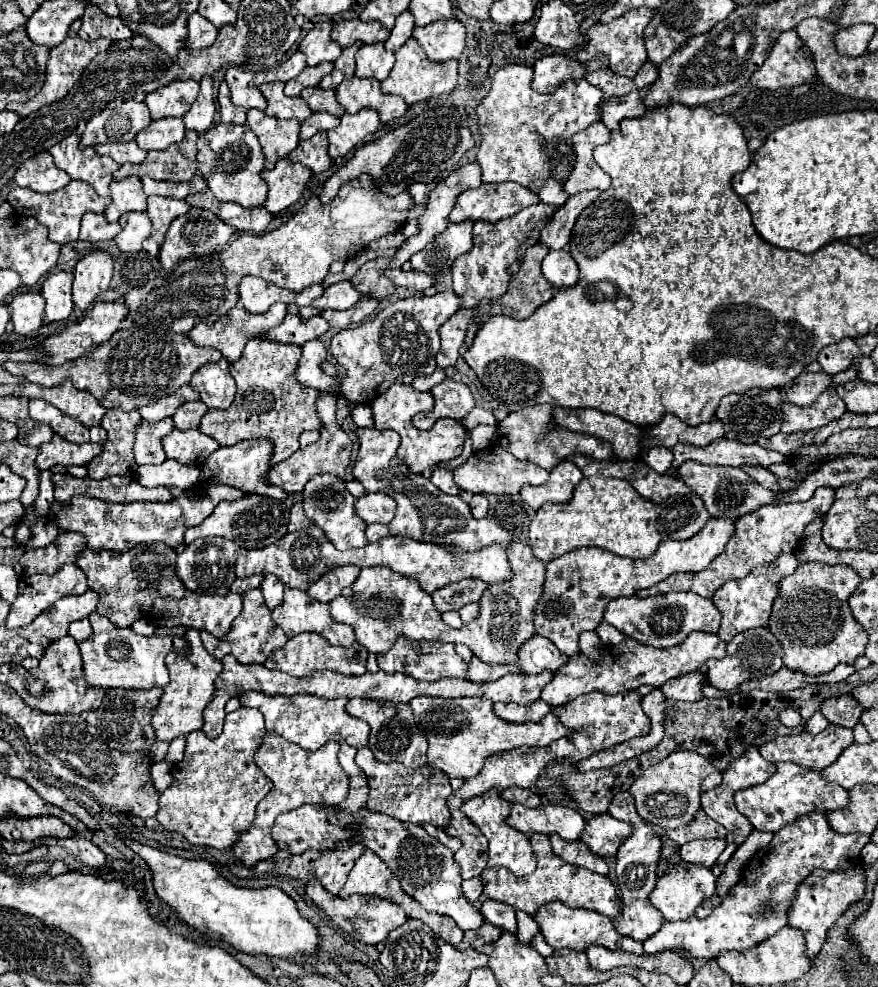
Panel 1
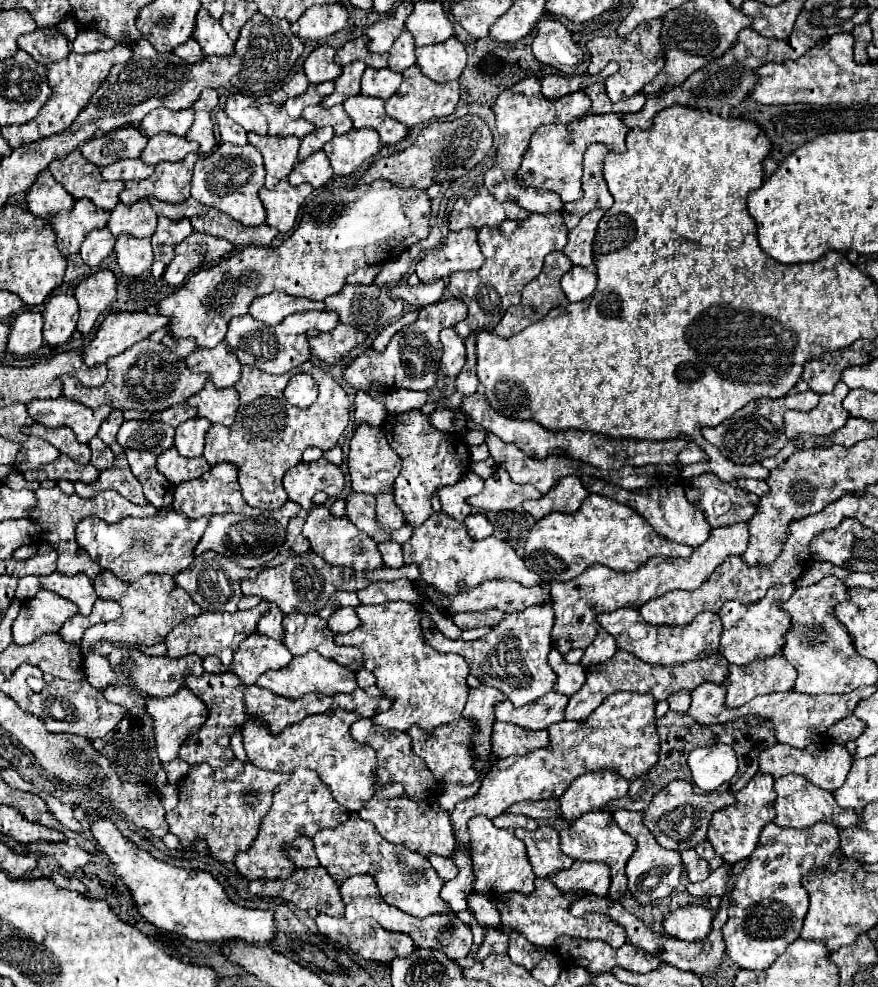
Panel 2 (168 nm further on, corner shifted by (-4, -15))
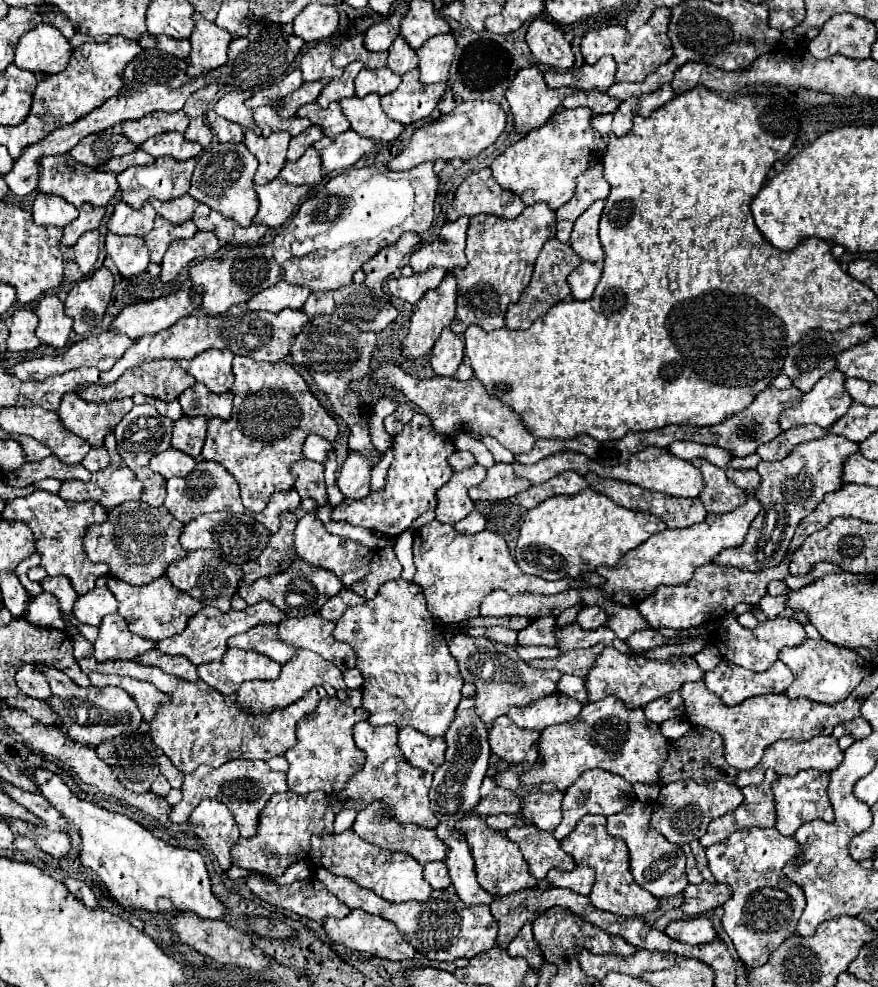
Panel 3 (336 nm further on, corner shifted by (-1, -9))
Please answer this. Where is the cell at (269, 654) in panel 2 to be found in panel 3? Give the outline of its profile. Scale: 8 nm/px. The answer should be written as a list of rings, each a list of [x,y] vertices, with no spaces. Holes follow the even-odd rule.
[[[228,648],[228,654],[224,654],[220,662],[200,664],[198,676],[200,680],[208,682],[212,688],[220,690],[222,694],[232,694],[246,680],[278,678],[280,668],[282,666],[278,662],[272,662],[272,658],[264,654],[244,652],[240,648]]]

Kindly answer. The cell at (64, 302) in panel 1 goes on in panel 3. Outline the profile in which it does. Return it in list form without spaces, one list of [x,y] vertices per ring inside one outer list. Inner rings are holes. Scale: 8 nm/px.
[[[48,294],[40,300],[36,316],[40,318],[40,324],[36,328],[40,342],[62,348],[72,330],[72,318],[64,314],[64,302],[56,294]]]

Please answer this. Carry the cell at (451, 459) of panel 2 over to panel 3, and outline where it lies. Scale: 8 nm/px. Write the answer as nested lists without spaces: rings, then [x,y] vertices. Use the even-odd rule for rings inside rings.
[[[414,414],[402,432],[392,438],[392,450],[394,462],[388,468],[386,488],[382,492],[370,492],[362,500],[344,500],[338,508],[334,508],[332,520],[346,520],[354,526],[382,532],[388,538],[398,538],[422,512],[436,508],[436,490],[454,474],[448,462],[448,458],[456,452],[454,440],[434,432],[426,414]]]

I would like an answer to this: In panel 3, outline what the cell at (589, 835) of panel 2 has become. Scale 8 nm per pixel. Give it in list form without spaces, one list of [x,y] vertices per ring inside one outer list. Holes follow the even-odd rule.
[[[586,814],[572,834],[560,842],[560,848],[568,852],[578,866],[590,866],[596,870],[596,882],[590,892],[590,900],[596,908],[608,910],[620,916],[644,916],[658,908],[658,898],[654,898],[650,892],[642,890],[628,866],[628,848],[624,846],[622,838],[612,838],[606,830],[606,816],[596,816],[596,814]]]

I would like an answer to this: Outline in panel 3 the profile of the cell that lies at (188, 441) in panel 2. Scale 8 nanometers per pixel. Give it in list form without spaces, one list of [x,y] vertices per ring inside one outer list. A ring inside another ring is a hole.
[[[182,416],[180,420],[174,422],[172,446],[176,450],[182,450],[182,452],[198,458],[204,438],[206,438],[206,424],[208,424],[208,418]]]

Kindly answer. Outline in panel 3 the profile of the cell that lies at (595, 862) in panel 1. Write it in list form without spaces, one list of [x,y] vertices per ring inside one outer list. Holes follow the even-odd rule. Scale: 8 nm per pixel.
[[[576,866],[572,872],[550,870],[546,878],[556,888],[568,888],[568,890],[588,896],[592,890],[592,884],[594,884],[594,870],[588,866]]]

